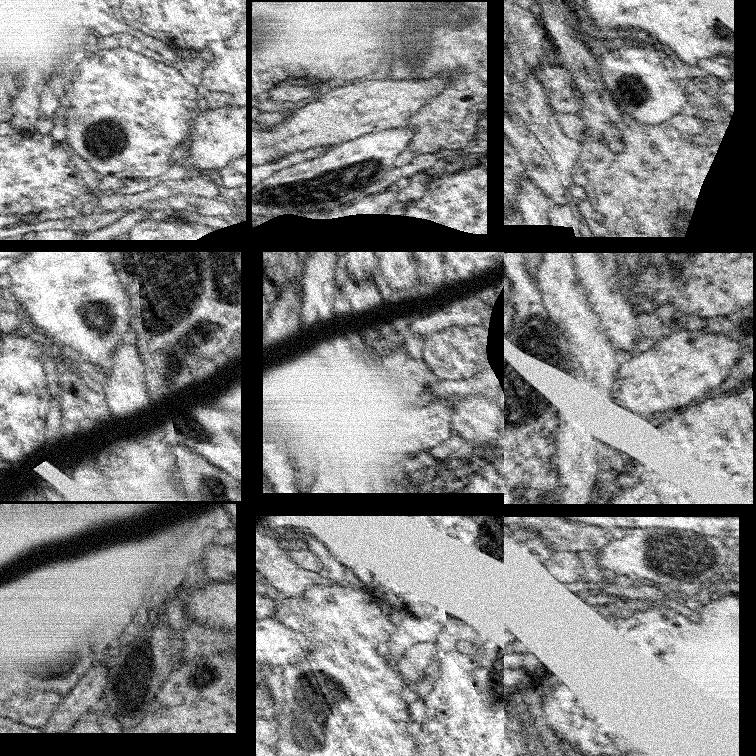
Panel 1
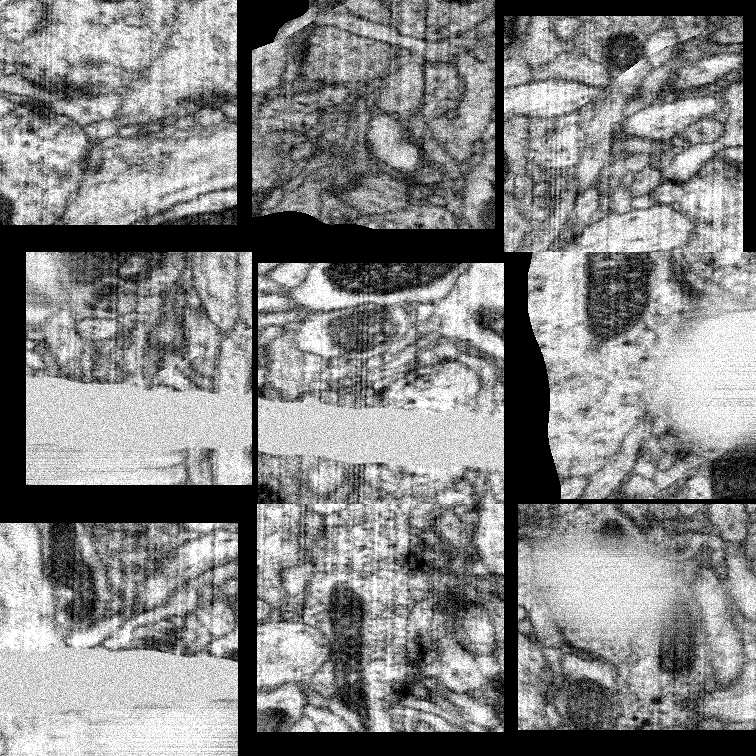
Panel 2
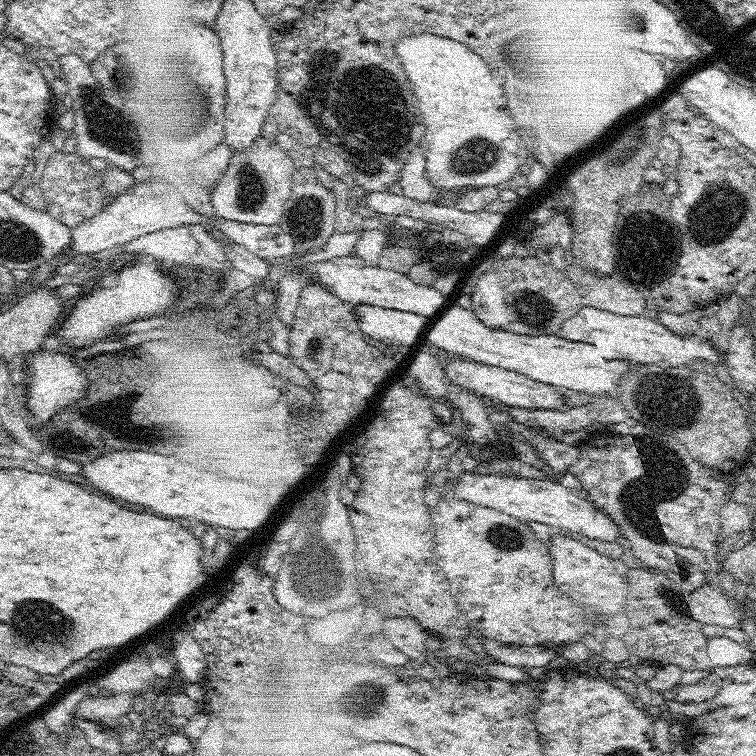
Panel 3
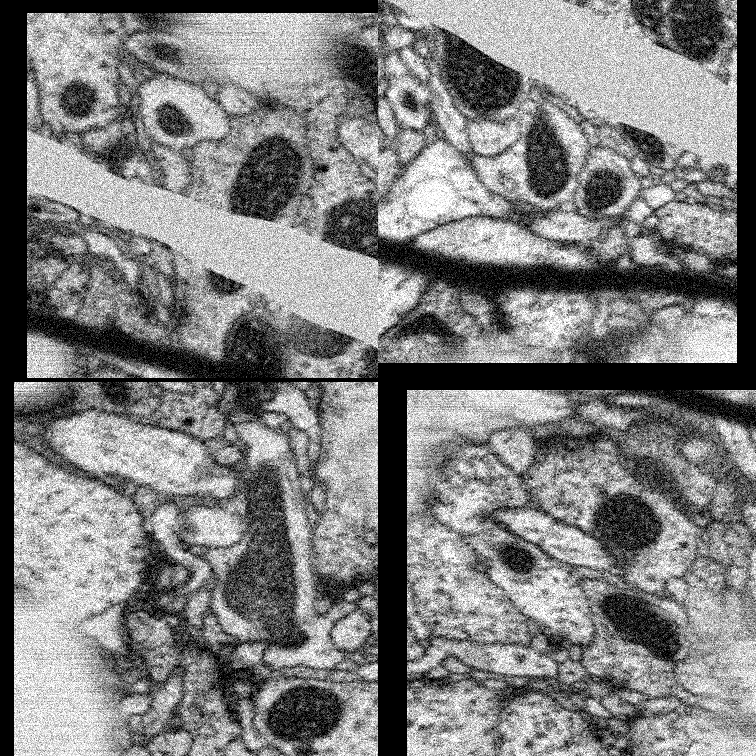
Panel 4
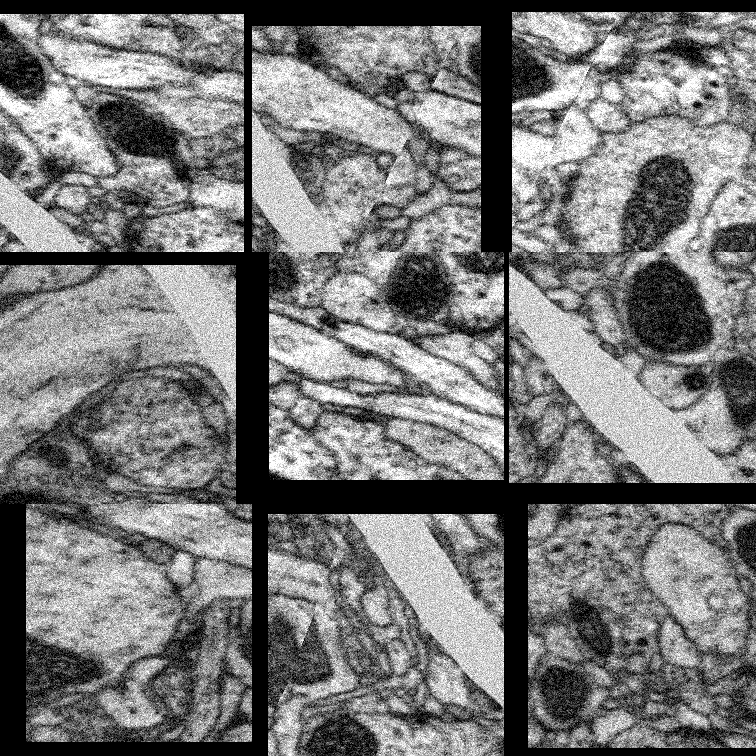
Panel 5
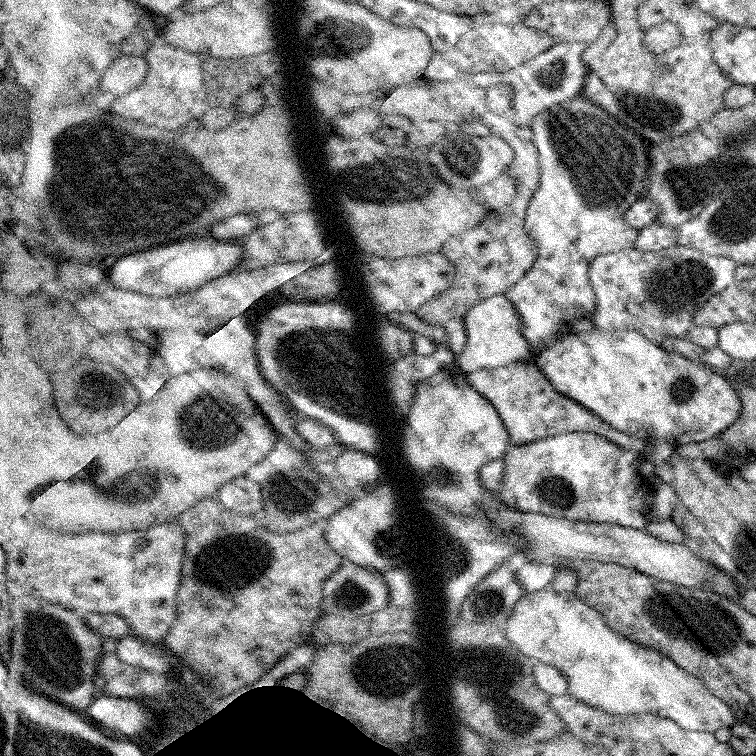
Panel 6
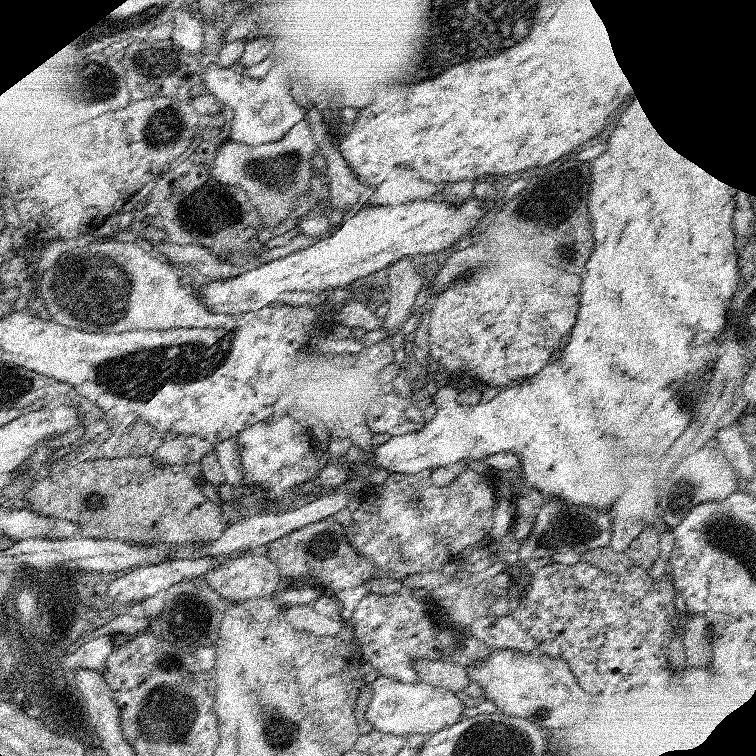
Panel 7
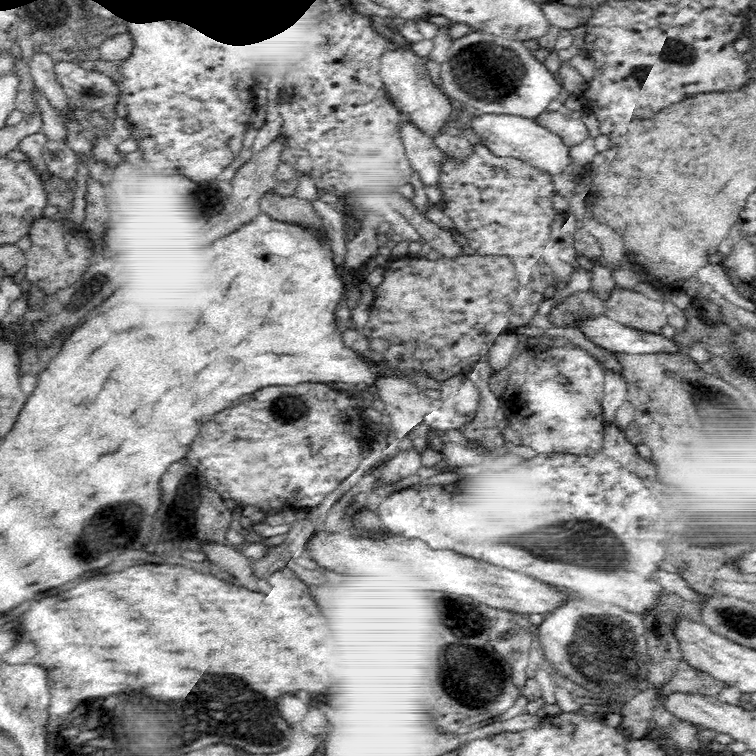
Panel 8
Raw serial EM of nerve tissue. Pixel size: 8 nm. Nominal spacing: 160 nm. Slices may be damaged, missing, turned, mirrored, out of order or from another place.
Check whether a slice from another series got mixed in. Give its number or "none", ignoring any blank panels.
6

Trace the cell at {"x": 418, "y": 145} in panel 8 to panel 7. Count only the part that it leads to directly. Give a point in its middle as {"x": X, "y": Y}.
{"x": 498, "y": 631}

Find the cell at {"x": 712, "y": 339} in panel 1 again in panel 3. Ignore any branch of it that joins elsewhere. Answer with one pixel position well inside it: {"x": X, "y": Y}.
{"x": 163, "y": 483}

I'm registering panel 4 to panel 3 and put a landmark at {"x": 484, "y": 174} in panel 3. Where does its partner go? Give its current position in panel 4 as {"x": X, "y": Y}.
{"x": 66, "y": 122}

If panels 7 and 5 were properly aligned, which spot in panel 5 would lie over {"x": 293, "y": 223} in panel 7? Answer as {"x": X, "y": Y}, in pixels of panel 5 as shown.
{"x": 294, "y": 638}

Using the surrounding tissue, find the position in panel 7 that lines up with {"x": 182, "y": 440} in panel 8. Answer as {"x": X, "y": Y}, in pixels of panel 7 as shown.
{"x": 572, "y": 288}

